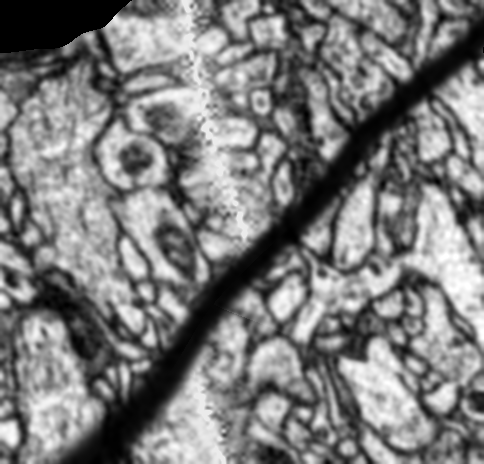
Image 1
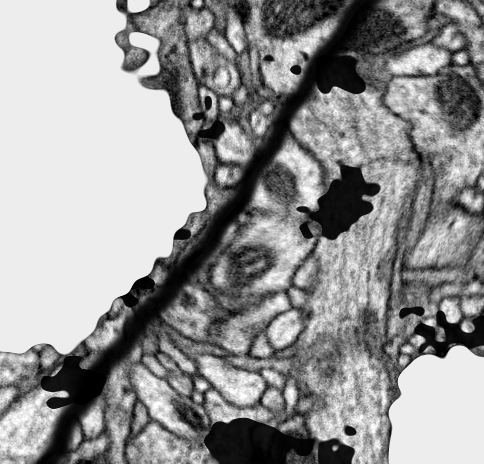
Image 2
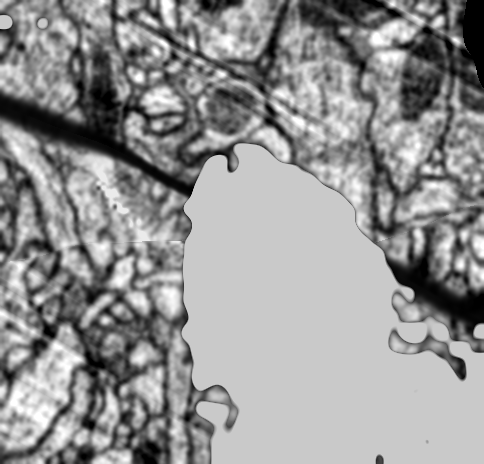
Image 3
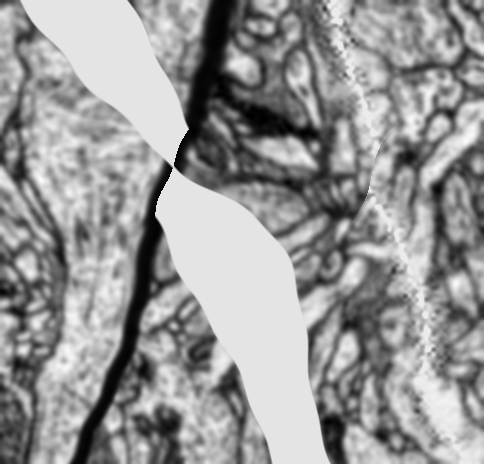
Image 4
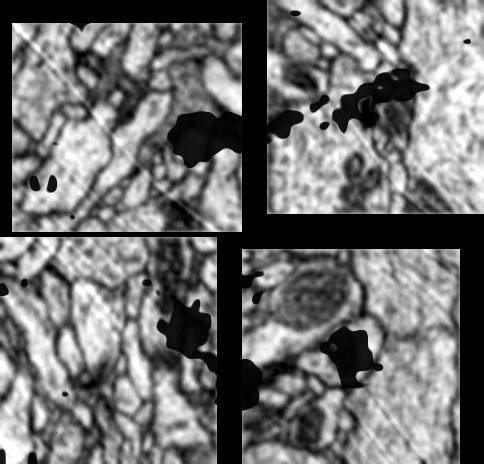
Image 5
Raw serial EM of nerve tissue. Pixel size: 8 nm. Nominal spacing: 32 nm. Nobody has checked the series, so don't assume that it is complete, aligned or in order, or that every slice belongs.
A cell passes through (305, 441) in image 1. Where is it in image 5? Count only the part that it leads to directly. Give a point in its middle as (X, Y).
(176, 171)

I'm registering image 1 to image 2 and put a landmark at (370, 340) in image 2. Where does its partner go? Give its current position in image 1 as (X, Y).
(27, 292)

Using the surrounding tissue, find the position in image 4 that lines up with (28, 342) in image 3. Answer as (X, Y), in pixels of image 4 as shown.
(463, 357)

